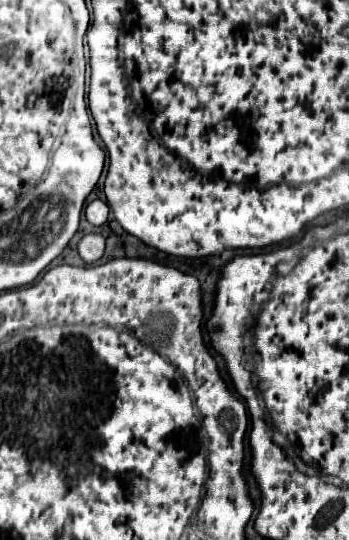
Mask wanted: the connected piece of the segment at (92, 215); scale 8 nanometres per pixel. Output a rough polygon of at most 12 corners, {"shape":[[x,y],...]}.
{"shape":[[100,199],[90,201],[86,219],[96,227],[106,223],[110,207]]}

